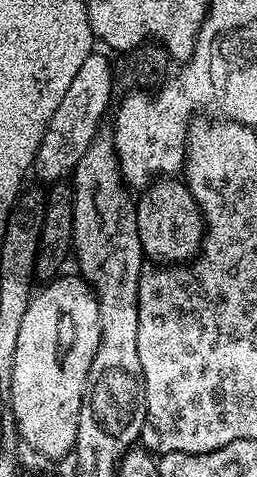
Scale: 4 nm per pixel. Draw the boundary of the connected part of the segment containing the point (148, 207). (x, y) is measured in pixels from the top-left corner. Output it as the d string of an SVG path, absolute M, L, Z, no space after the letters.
M164 176L153 181L152 185L143 191L144 194L136 202L136 219L138 220L138 240L142 244L142 252L149 263L157 266L179 266L188 264L199 254L204 245L206 227L204 213L200 205L194 200L187 185L174 176Z

